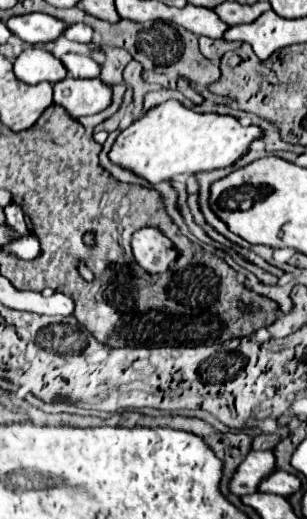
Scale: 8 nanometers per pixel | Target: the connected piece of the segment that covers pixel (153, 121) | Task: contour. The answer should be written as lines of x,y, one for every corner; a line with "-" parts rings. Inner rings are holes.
166,100
122,130
116,136
108,158
112,164
134,172
150,184
158,184
172,180
176,174
198,174
232,166
248,150
250,142
260,138
260,134
258,126
244,128
232,116
198,114
182,106
178,100

